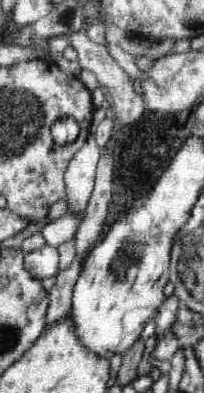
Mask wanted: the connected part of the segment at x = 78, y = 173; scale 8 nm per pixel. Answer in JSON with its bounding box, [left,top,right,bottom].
[64,133,100,215]

